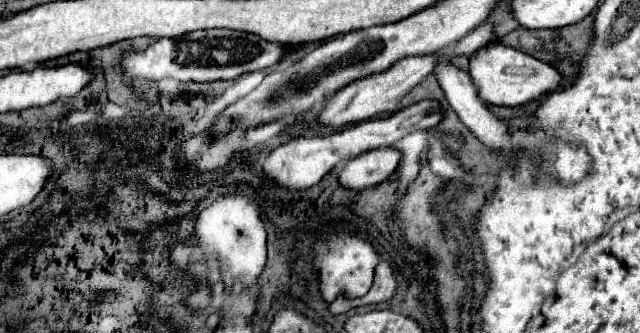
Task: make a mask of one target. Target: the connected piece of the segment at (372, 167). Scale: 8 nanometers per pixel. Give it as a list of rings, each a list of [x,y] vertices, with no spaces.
[[[395,148],[369,150],[353,160],[349,160],[341,170],[337,170],[337,182],[347,190],[365,190],[387,180],[399,166],[401,154]]]

